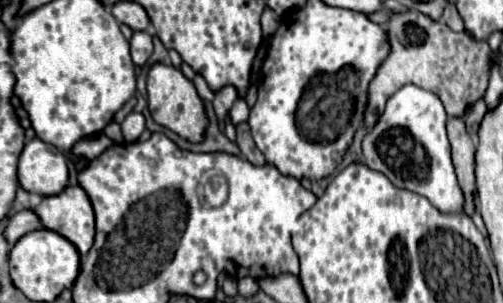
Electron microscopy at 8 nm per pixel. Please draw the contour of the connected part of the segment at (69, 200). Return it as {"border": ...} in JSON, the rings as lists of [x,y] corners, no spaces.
{"border":[[[67,186],[61,194],[43,198],[43,204],[35,212],[47,230],[65,236],[79,254],[87,254],[93,246],[95,214],[81,186]]]}

